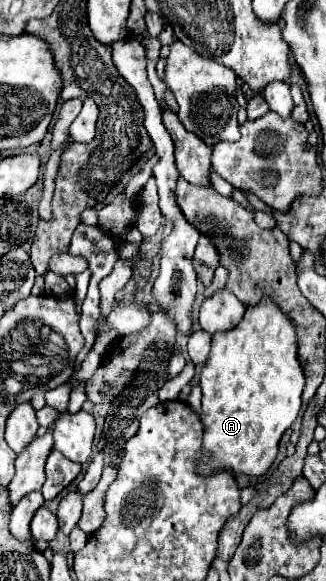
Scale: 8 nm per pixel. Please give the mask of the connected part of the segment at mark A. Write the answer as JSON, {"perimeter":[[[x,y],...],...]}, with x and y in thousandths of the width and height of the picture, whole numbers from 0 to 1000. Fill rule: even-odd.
{"perimeter":[[[834,513],[761,527],[736,558],[712,568],[656,575],[650,609],[613,647],[613,723],[626,730],[613,816],[687,806],[767,819],[810,816],[853,781],[865,747],[914,719],[933,664],[939,651],[914,620],[908,558]]]}

